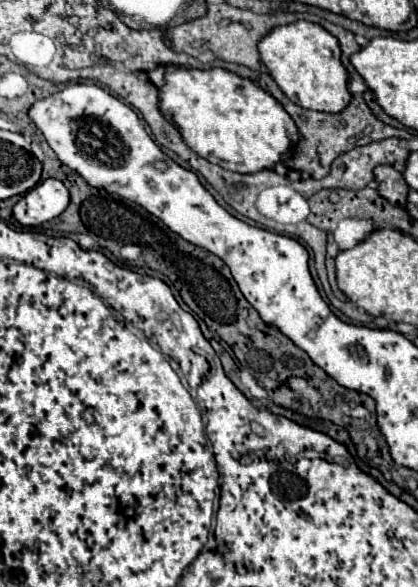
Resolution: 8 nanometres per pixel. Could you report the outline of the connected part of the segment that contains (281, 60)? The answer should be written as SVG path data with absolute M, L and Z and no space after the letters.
M299 20L287 26L273 28L259 42L259 54L273 80L291 102L309 110L331 114L341 112L351 102L351 92L347 88L349 74L341 64L339 40L323 26Z

